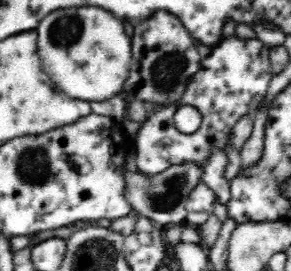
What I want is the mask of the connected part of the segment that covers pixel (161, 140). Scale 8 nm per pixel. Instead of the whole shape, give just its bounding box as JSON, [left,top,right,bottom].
[135,35,274,178]

